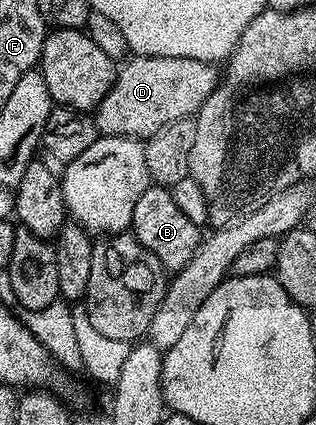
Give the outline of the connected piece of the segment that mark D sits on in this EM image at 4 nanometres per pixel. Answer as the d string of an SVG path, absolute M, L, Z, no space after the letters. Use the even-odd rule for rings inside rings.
M136 55L123 66L117 70L112 88L94 112L96 130L101 136L126 135L147 141L166 125L195 116L206 97L216 91L218 82L218 71L213 64L186 57Z

